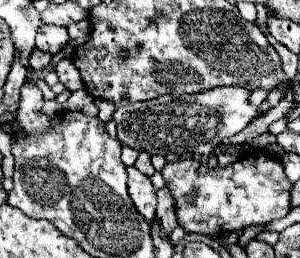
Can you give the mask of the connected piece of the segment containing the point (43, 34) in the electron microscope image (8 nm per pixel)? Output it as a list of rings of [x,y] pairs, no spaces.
[[[44,24],[36,36],[36,48],[44,50],[48,54],[60,52],[66,42],[68,42],[68,32],[64,28],[58,28],[58,26]]]

